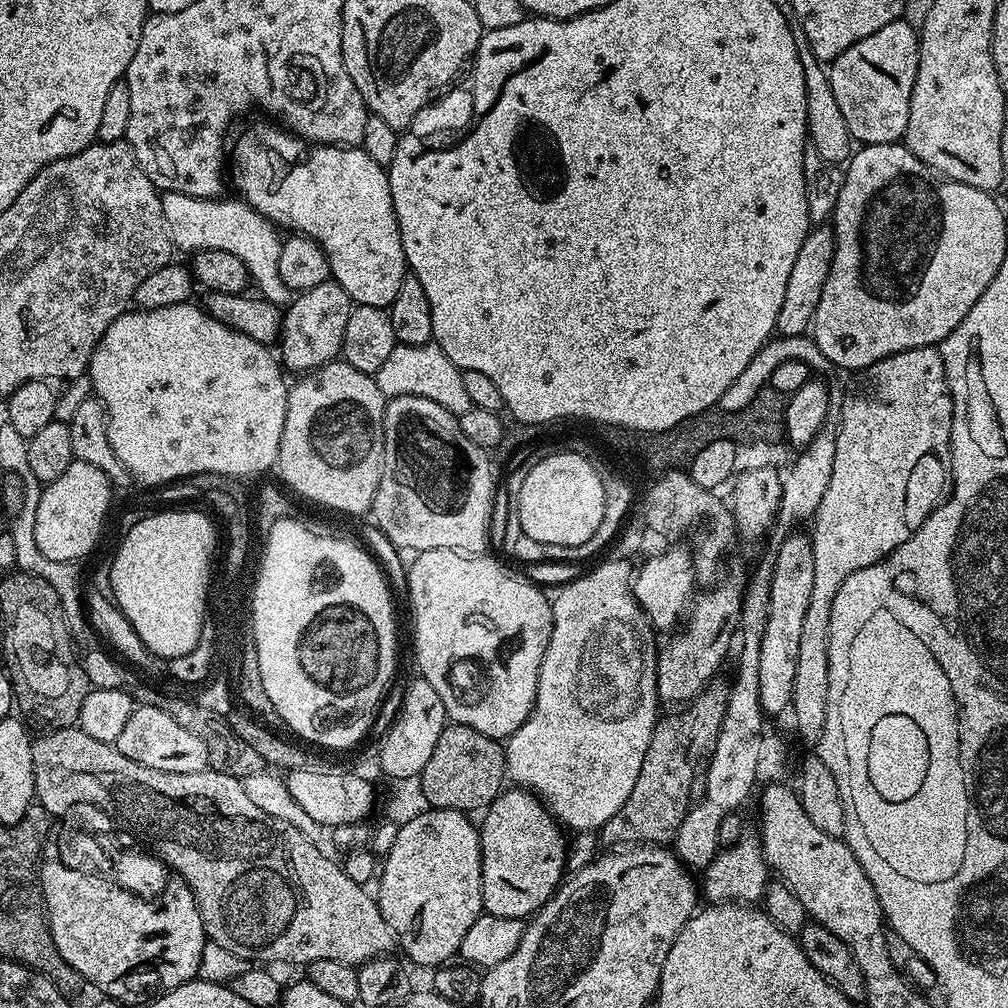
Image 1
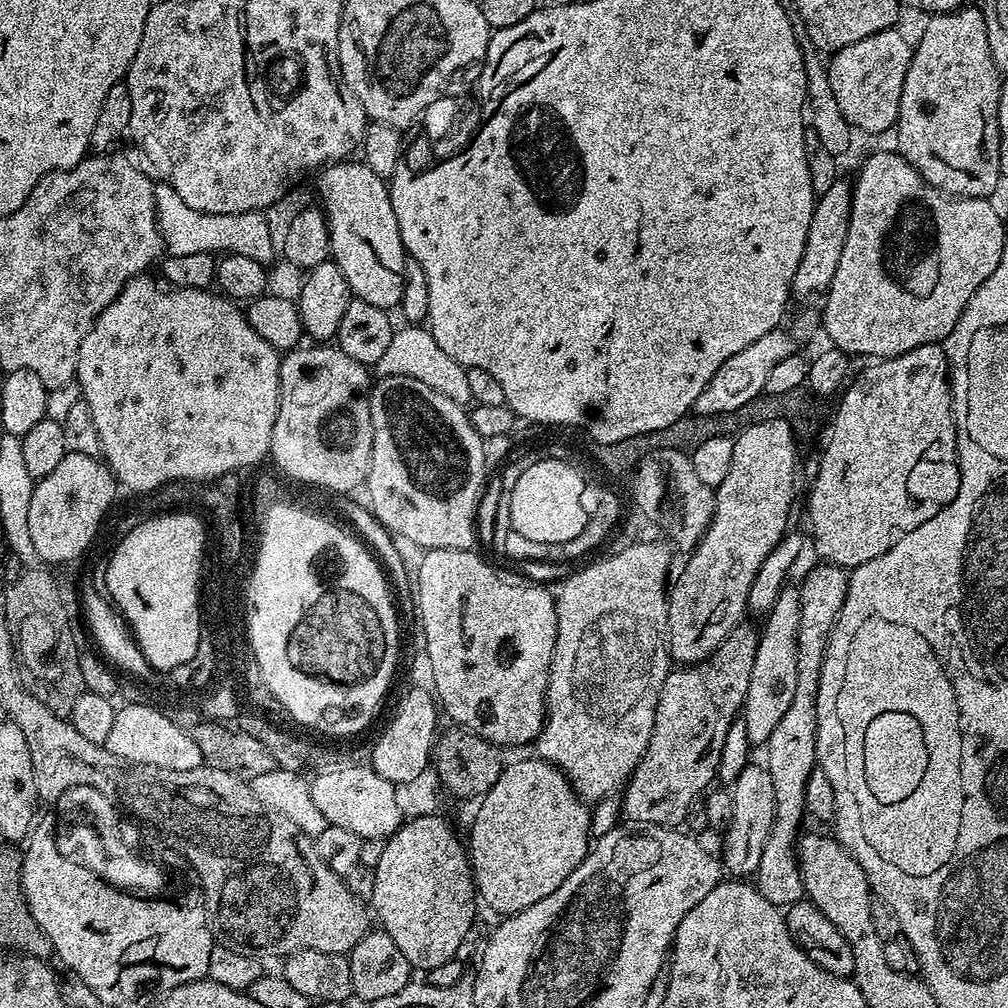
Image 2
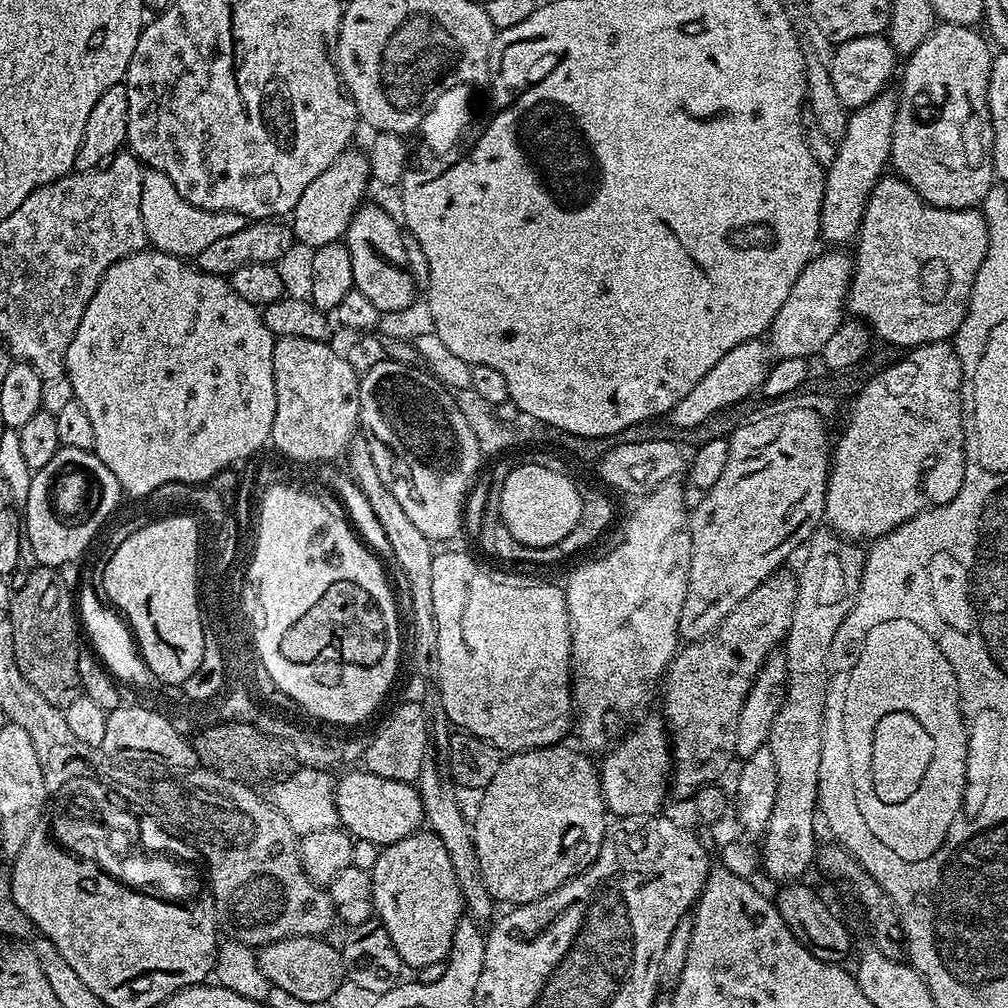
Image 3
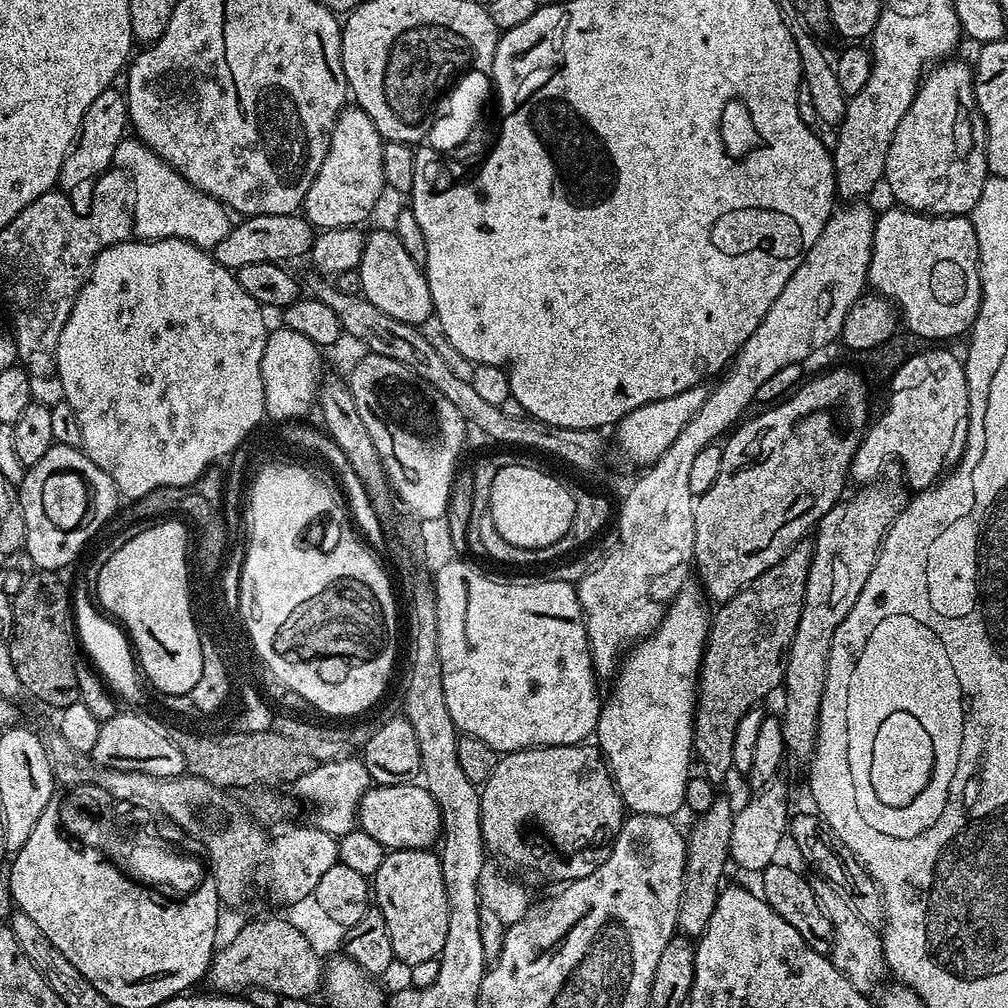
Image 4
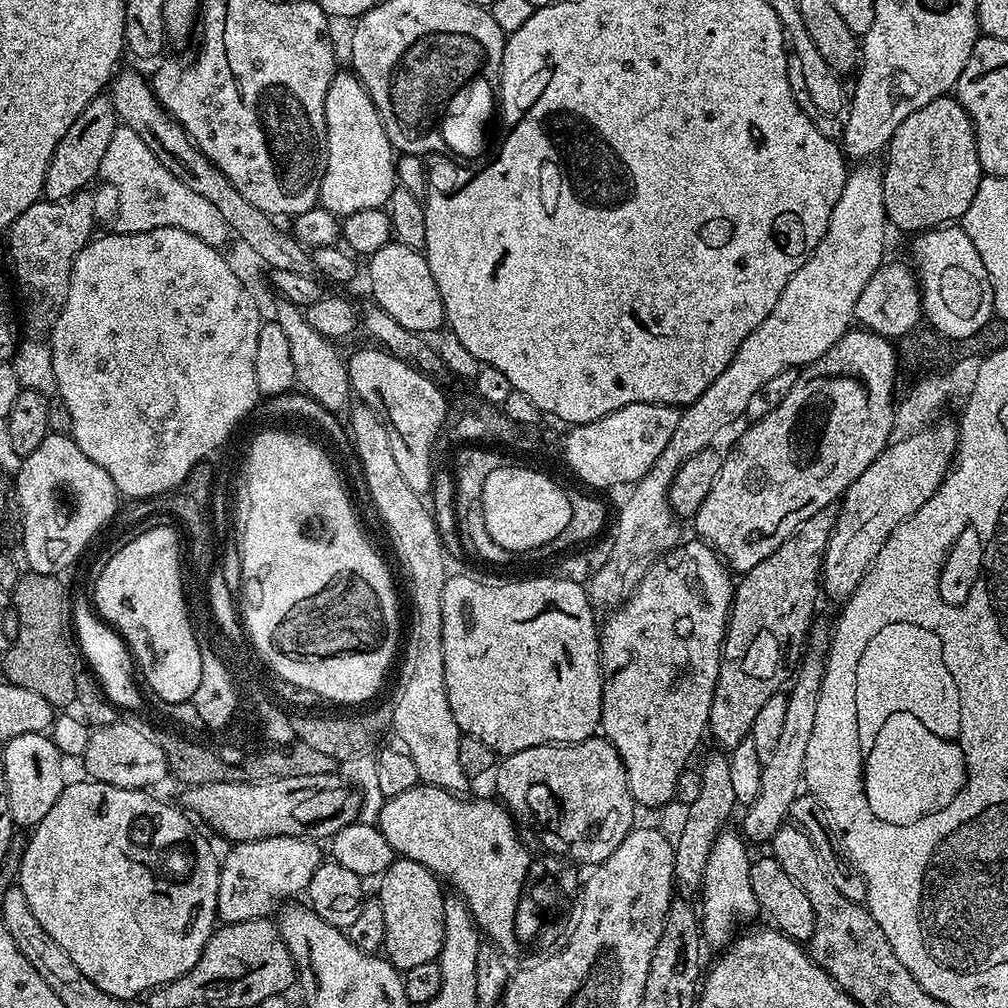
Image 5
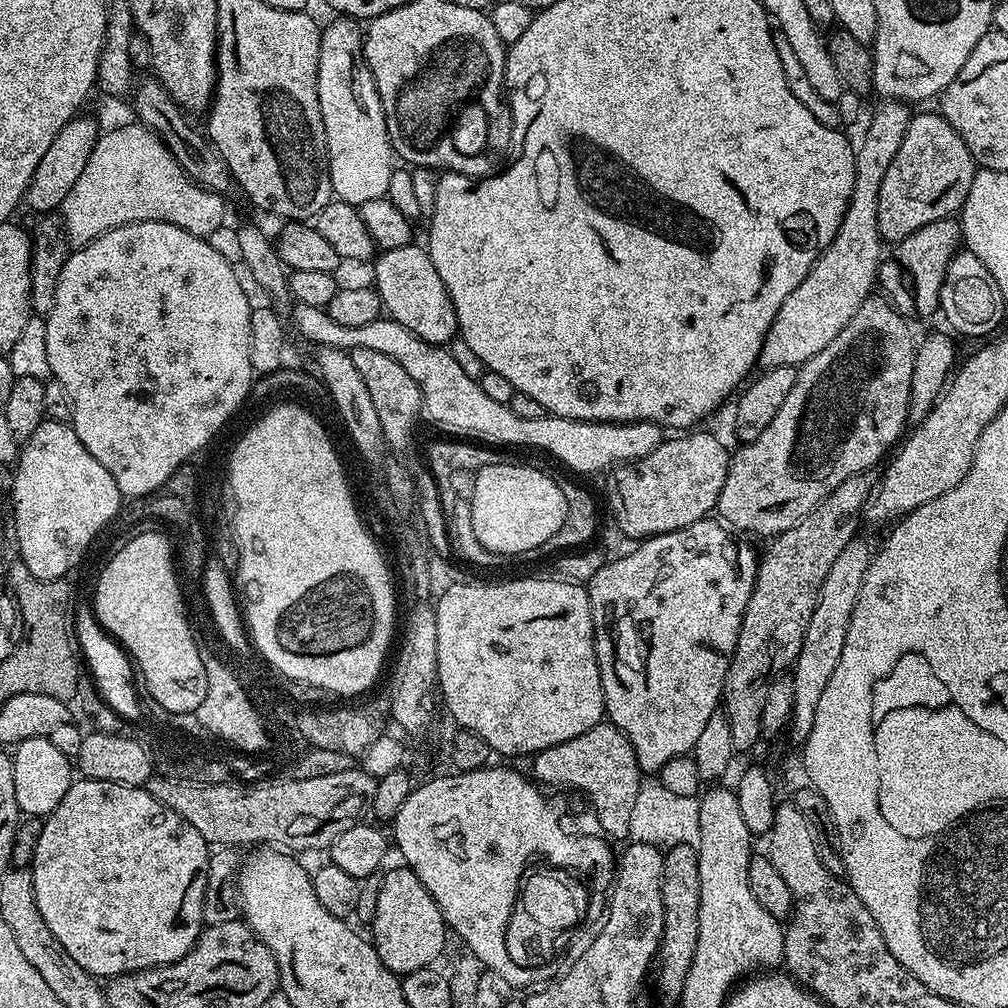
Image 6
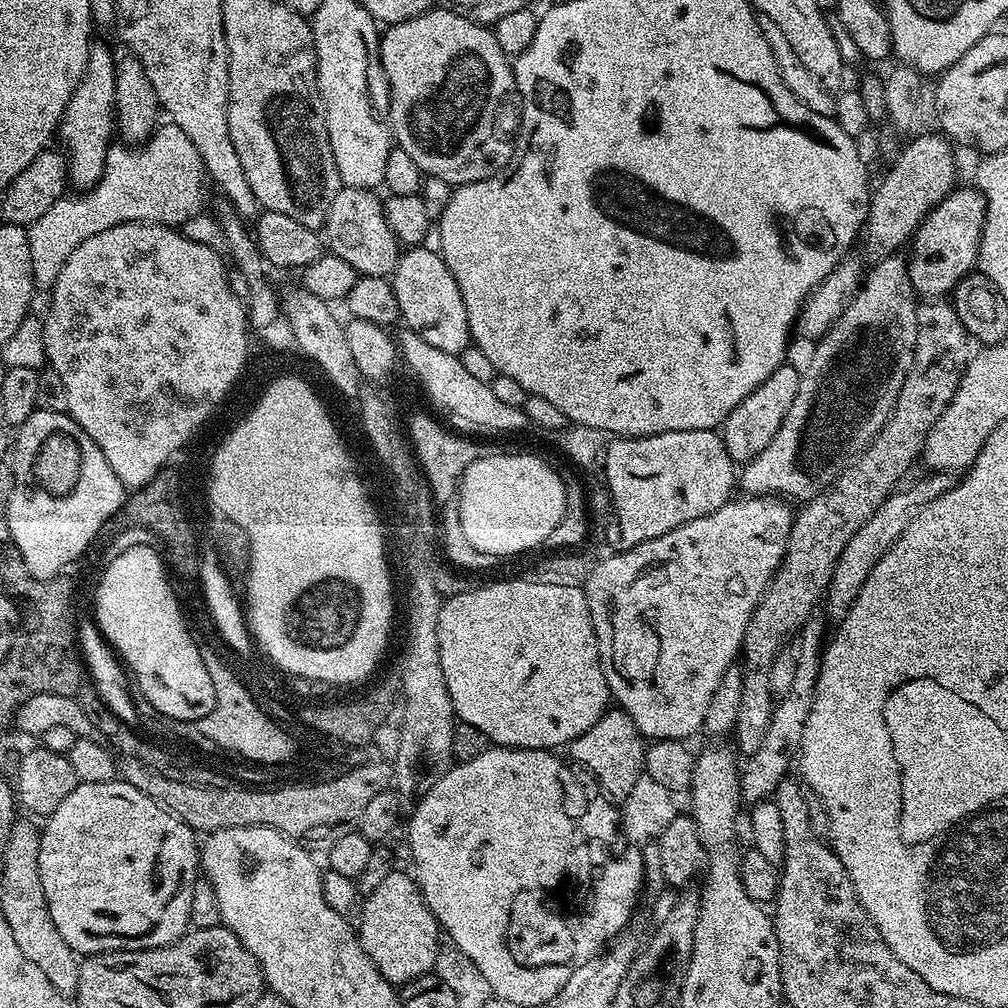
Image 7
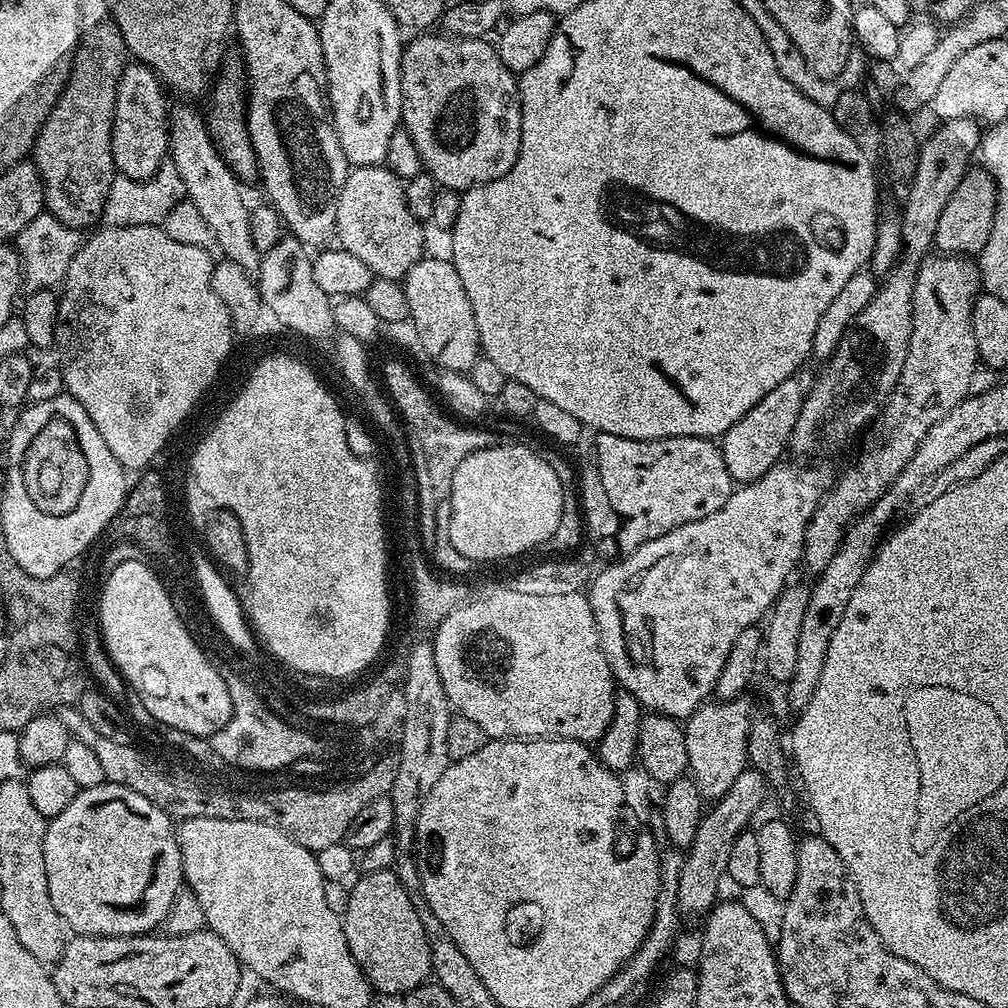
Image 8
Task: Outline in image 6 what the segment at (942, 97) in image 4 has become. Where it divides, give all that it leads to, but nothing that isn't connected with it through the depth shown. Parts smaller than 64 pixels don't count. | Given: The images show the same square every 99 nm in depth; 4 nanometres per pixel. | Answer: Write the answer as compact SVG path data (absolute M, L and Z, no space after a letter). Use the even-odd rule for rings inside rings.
M936 110L917 111L908 124L898 154L894 154L886 178L882 178L882 190L878 194L881 241L899 242L914 234L914 230L930 226L930 222L955 217L964 207L970 182L974 182L977 171L978 165L966 142L962 142L958 130L946 122L944 115Z

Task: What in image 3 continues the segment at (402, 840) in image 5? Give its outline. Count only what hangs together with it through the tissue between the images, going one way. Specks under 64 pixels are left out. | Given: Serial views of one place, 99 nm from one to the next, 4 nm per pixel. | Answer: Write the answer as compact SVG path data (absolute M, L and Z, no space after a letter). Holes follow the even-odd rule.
M367 770L348 772L336 780L336 809L343 831L356 840L374 842L377 846L393 844L411 832L421 831L424 811L419 791L409 781L378 778Z

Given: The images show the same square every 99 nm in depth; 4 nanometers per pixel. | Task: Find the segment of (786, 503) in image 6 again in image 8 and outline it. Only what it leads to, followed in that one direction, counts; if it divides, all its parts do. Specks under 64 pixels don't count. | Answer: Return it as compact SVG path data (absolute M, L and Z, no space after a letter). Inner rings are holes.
M954 118L943 121L929 134L928 140L921 143L916 176L907 185L908 197L904 200L904 209L898 212L901 224L900 253L892 268L885 272L879 281L872 301L864 307L862 314L852 319L852 325L842 334L834 354L823 361L824 369L817 374L812 388L810 384L807 389L802 410L798 414L798 422L794 422L790 441L791 451L796 451L800 456L828 456L831 452L838 451L855 432L863 433L880 413L884 401L894 390L902 374L902 362L906 362L906 350L912 329L912 295L920 264L935 245L938 218L942 218L942 210L946 210L946 202L950 202L950 194L958 190L958 182L962 182L962 178L973 163L981 139L982 128L977 121Z

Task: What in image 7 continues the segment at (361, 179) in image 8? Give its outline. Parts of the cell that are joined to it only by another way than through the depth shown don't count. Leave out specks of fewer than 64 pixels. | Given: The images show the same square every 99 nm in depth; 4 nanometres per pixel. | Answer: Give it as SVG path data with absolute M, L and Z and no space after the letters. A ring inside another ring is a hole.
M341 187L340 193L330 202L330 214L326 218L322 229L326 237L326 248L329 253L350 262L360 276L387 276L391 277L402 255L402 245L390 230L390 222L386 222L384 213L384 200L376 197L377 193L371 188L345 188Z

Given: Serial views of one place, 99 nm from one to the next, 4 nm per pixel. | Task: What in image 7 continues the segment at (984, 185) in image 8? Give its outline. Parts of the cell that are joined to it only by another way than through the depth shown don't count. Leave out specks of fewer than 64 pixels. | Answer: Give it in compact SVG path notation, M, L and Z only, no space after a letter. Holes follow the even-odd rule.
M975 186L953 188L945 200L928 211L928 217L920 223L916 235L910 241L912 253L906 256L910 282L917 297L947 297L977 267L985 218L984 195Z

